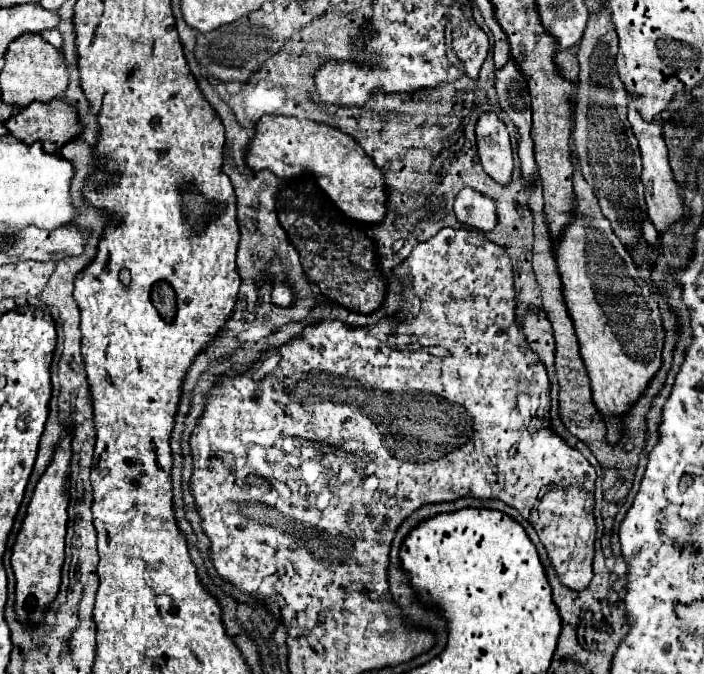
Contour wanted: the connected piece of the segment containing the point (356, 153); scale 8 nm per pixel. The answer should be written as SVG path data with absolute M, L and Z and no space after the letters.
M262 116L256 124L256 138L250 142L248 146L248 156L246 162L252 170L270 170L280 178L302 178L302 176L314 176L314 180L318 182L318 186L330 196L330 200L352 220L358 222L368 222L368 224L376 224L384 218L384 202L386 202L386 194L384 194L384 178L382 172L374 166L372 158L364 154L364 150L354 142L352 136L320 124L320 122L312 122L312 120L298 120L294 116Z

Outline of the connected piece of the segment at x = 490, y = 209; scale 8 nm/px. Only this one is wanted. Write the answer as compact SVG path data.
M466 187L455 197L453 210L456 218L462 224L470 224L476 230L494 230L496 226L496 212L491 198L480 192Z

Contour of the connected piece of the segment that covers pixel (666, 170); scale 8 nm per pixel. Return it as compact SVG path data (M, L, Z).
M630 96L630 102L628 102L628 122L632 124L632 130L634 130L634 136L638 138L638 144L640 144L640 156L642 156L642 164L644 164L644 170L642 170L642 184L646 186L644 188L644 198L646 198L646 208L648 208L648 216L650 220L654 222L656 230L658 232L664 232L670 224L678 222L682 218L682 198L680 198L680 190L678 190L678 184L676 180L672 178L672 172L670 172L670 164L668 164L668 150L666 150L666 142L664 142L664 136L662 136L662 128L664 128L664 118L662 116L656 116L654 120L646 122L640 114L640 110L636 108L636 102L638 98L636 96Z

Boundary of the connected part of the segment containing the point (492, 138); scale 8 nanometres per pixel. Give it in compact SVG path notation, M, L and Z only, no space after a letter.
M484 112L478 118L476 146L484 172L496 182L508 184L512 174L512 146L506 124L494 112Z

